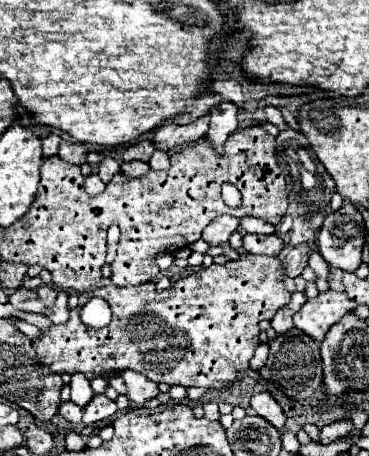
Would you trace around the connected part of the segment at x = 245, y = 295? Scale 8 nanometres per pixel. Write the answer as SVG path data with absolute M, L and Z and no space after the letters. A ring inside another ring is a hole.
M246 254L240 260L230 260L228 264L212 264L208 268L196 270L186 278L180 278L162 292L156 290L154 282L138 286L102 286L80 294L80 302L70 310L70 320L62 326L50 326L38 340L34 340L34 350L42 364L50 370L62 374L84 372L88 378L92 372L106 374L110 370L136 370L152 382L164 382L168 386L204 386L204 388L224 388L236 380L236 374L248 368L254 348L260 344L260 320L270 320L280 306L290 302L290 292L282 284L284 270L276 258ZM94 296L100 296L112 308L112 322L106 328L88 328L80 322L80 308Z

